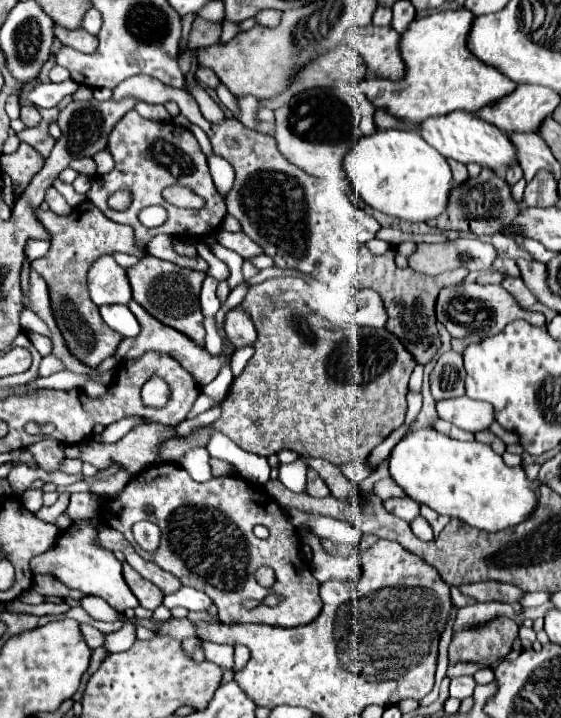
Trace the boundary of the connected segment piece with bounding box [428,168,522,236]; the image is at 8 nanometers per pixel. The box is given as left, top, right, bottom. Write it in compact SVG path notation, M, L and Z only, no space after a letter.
M482 168L482 172L476 178L468 178L464 186L454 186L448 196L448 210L440 214L440 218L434 218L428 222L428 226L434 226L438 230L458 230L458 232L474 232L476 236L492 236L496 232L506 234L508 226L512 224L512 218L522 210L522 206L512 198L510 186L506 178L494 170Z

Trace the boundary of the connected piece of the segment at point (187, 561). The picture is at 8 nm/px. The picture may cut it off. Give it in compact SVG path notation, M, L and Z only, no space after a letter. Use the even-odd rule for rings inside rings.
M160 464L146 468L140 478L132 478L122 492L106 502L100 516L110 528L122 532L142 558L156 562L162 570L174 574L184 586L206 592L218 606L218 618L224 624L260 622L294 628L312 622L322 610L322 600L318 596L320 584L312 576L308 564L302 568L302 560L298 556L298 530L286 522L280 504L274 502L260 486L252 488L248 482L232 476L210 478L200 484L194 482L178 464ZM144 506L152 506L154 514L146 516ZM140 520L158 524L162 532L160 546L154 552L142 550L132 536L132 526ZM256 524L270 530L266 540L252 534ZM260 566L270 566L276 574L276 582L270 590L262 588L254 578ZM268 594L278 594L282 598L280 604L274 608L262 604ZM244 598L258 600L258 608L244 610L240 606Z

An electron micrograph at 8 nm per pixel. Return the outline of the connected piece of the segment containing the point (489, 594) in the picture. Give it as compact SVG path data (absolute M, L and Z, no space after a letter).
M486 580L486 582L472 582L472 584L462 584L460 592L464 596L470 596L478 602L488 602L488 600L498 600L498 602L518 602L522 598L524 592L520 592L518 586L512 584L504 584L504 582L494 582L494 580Z

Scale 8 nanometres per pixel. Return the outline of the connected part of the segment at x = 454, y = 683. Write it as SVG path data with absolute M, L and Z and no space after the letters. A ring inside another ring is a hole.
M472 676L452 678L452 680L450 680L450 696L452 696L452 698L458 698L458 700L462 702L464 698L472 696L474 686L476 686L476 682L474 682L474 678L472 678Z

